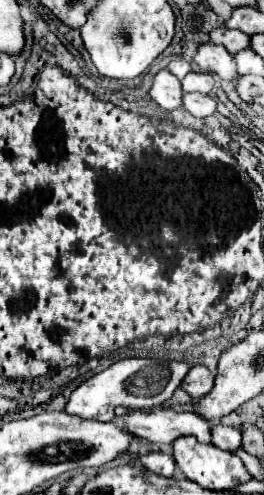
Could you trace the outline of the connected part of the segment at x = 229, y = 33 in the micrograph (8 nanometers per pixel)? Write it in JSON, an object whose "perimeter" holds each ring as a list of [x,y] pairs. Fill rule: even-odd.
{"perimeter":[[[220,26],[220,28],[214,28],[210,32],[210,42],[224,46],[230,54],[236,54],[236,52],[248,48],[248,34],[244,34],[240,30],[228,30],[228,28]]]}

